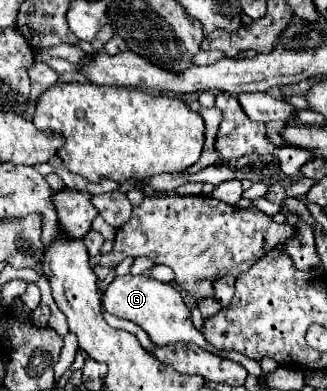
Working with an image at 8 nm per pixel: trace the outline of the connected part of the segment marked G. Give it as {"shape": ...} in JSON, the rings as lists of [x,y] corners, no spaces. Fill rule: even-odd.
{"shape":[[[119,276],[115,278],[105,296],[103,296],[103,308],[117,316],[117,318],[125,318],[135,322],[137,326],[141,326],[149,338],[159,344],[159,346],[167,346],[167,344],[177,344],[177,342],[193,342],[213,354],[219,354],[221,350],[217,350],[215,346],[211,346],[201,332],[195,330],[195,326],[191,324],[191,312],[185,306],[181,294],[177,292],[177,288],[173,284],[165,284],[147,276]]]}

